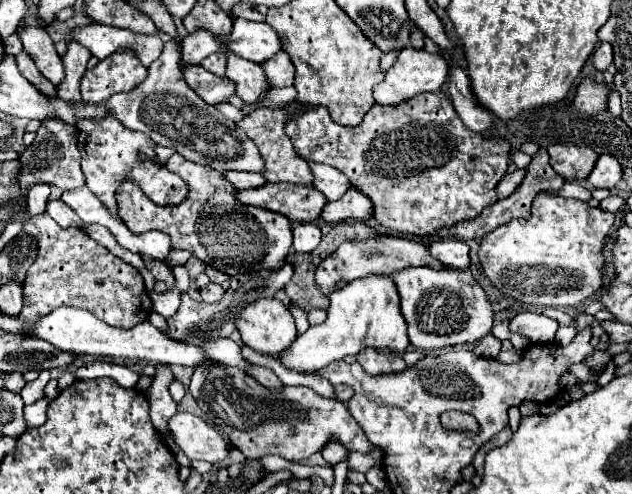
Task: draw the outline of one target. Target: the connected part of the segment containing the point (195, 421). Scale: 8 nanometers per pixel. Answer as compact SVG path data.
M176 413L170 417L168 431L190 461L200 459L208 463L220 463L228 455L222 435L192 413Z

